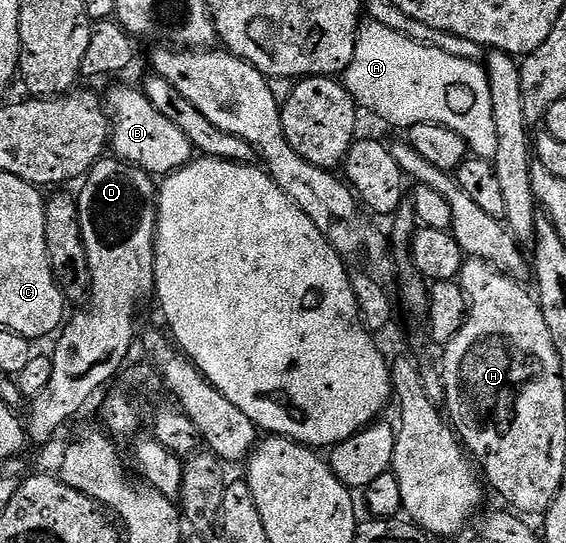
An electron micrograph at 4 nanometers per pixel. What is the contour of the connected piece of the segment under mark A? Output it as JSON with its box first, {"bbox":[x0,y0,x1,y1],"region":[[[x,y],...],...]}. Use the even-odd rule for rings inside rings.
{"bbox":[345,21,497,160],"region":[[[367,21],[367,22],[364,22],[364,23],[363,23],[363,24],[362,24],[362,27],[361,27],[361,30],[360,30],[360,32],[359,32],[359,34],[358,34],[358,35],[356,35],[356,37],[355,37],[355,52],[354,52],[354,53],[353,53],[353,61],[352,61],[352,62],[351,62],[351,64],[350,64],[350,65],[348,65],[348,66],[347,66],[347,69],[346,69],[346,72],[345,72],[345,86],[346,86],[346,88],[347,88],[347,92],[348,92],[348,93],[349,93],[349,94],[350,94],[350,95],[351,95],[351,97],[352,97],[352,99],[354,99],[354,100],[355,100],[355,102],[356,102],[356,104],[358,104],[358,106],[359,106],[359,107],[360,107],[360,108],[363,108],[363,107],[368,107],[368,109],[369,109],[369,110],[371,110],[371,111],[372,111],[372,113],[373,113],[373,114],[375,114],[375,115],[380,115],[380,117],[381,117],[381,118],[383,118],[383,119],[384,119],[384,121],[385,121],[385,122],[387,122],[387,123],[396,123],[396,125],[397,125],[397,126],[399,126],[399,127],[400,127],[400,129],[406,129],[406,128],[408,128],[408,127],[412,127],[412,125],[413,125],[413,124],[414,124],[414,123],[440,123],[440,124],[441,124],[441,125],[445,125],[445,126],[446,126],[446,127],[448,127],[448,128],[449,128],[449,129],[453,129],[453,133],[457,133],[457,134],[458,134],[458,135],[460,135],[460,137],[461,137],[461,138],[462,138],[462,139],[464,139],[464,140],[465,140],[465,141],[466,141],[466,142],[467,142],[467,146],[468,146],[468,148],[469,148],[469,151],[470,151],[470,154],[471,154],[471,155],[472,155],[472,156],[474,156],[474,158],[477,158],[477,159],[489,159],[489,160],[494,160],[494,157],[495,157],[495,154],[496,154],[496,153],[497,153],[497,137],[496,137],[496,136],[495,136],[495,130],[494,130],[494,129],[493,129],[493,103],[492,103],[492,101],[491,101],[491,98],[490,98],[490,97],[489,97],[489,85],[488,85],[488,84],[487,84],[487,72],[486,72],[486,70],[484,70],[484,68],[483,68],[483,67],[482,67],[482,66],[480,66],[480,64],[479,64],[479,63],[478,63],[478,62],[475,62],[475,61],[472,61],[472,60],[469,60],[469,59],[462,59],[462,58],[461,58],[461,57],[459,57],[459,56],[451,56],[451,55],[450,55],[450,54],[449,54],[449,53],[447,53],[447,52],[445,52],[445,51],[439,51],[439,52],[438,52],[438,53],[435,53],[435,54],[433,54],[433,51],[432,51],[432,48],[431,48],[431,47],[429,47],[429,46],[424,46],[424,45],[423,45],[423,44],[422,44],[422,43],[419,43],[419,42],[418,42],[418,41],[417,41],[417,40],[413,40],[413,39],[411,39],[411,38],[410,38],[410,37],[408,37],[408,36],[407,36],[407,35],[402,35],[402,34],[401,34],[401,32],[397,32],[397,31],[394,31],[394,30],[393,30],[393,29],[391,29],[391,28],[386,28],[386,27],[385,27],[385,25],[383,25],[383,24],[379,24],[379,23],[375,23],[375,22],[372,22],[372,21]],[[406,91],[412,91],[412,93],[413,93],[413,94],[415,94],[415,103],[416,103],[416,105],[417,105],[417,106],[419,106],[419,107],[423,107],[423,106],[425,106],[425,105],[426,105],[426,103],[432,103],[432,107],[423,107],[423,108],[419,108],[419,107],[415,107],[415,108],[413,108],[413,109],[412,109],[412,111],[411,111],[411,112],[407,112],[407,111],[406,111],[406,109],[405,109],[405,108],[403,108],[403,94],[405,94],[405,93],[406,93]]]}

